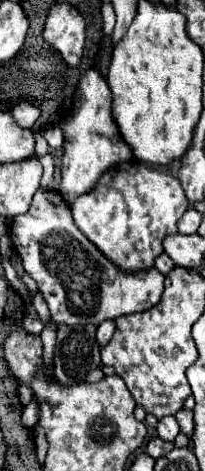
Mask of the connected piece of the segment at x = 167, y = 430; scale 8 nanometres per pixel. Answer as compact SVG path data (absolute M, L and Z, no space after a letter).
M170 415L170 417L162 417L162 419L158 421L156 431L158 431L158 437L160 437L160 439L164 439L164 441L174 441L174 437L180 433L180 427L178 427L174 415Z

